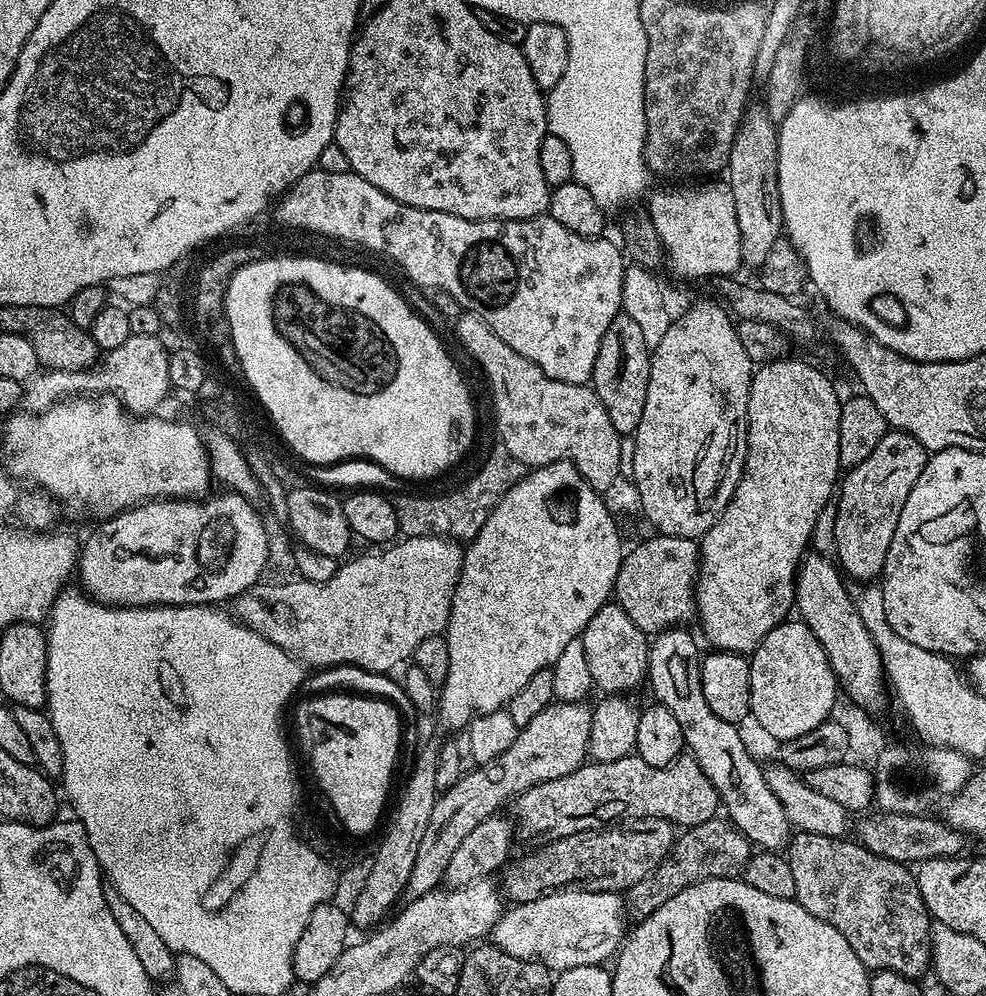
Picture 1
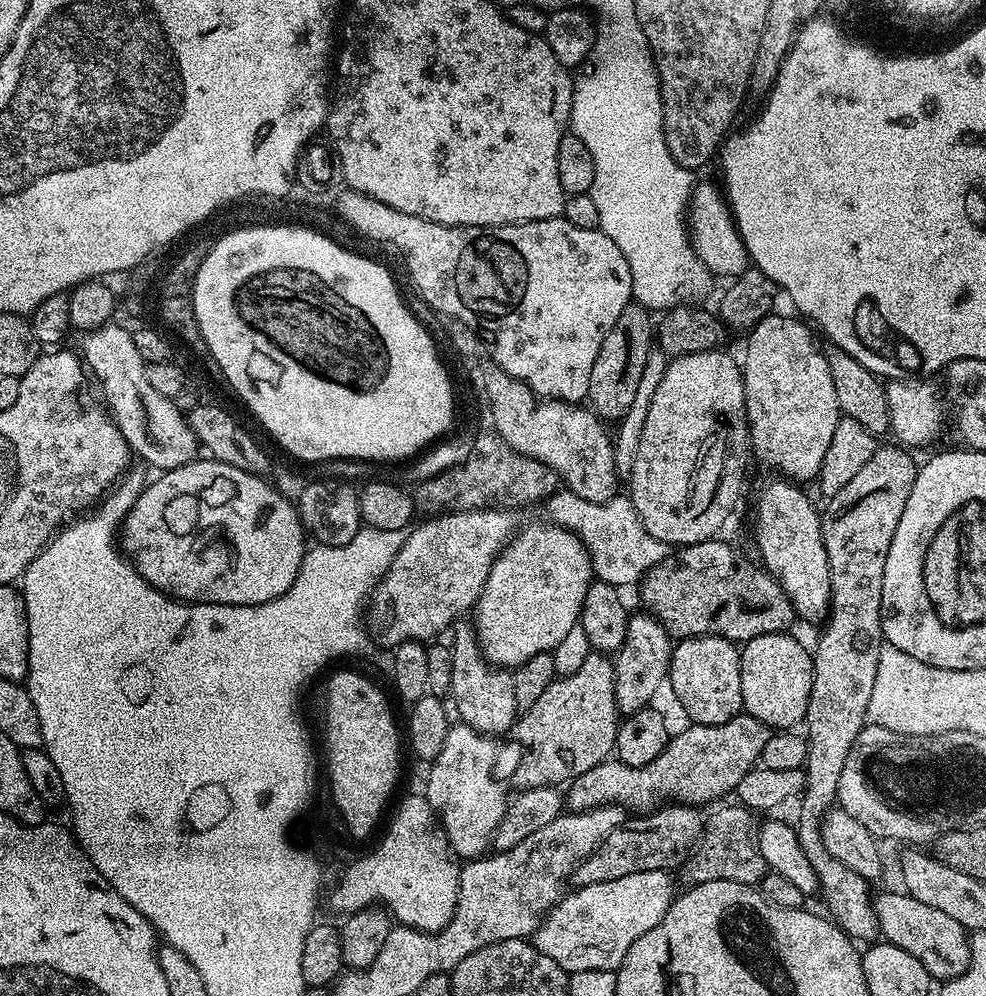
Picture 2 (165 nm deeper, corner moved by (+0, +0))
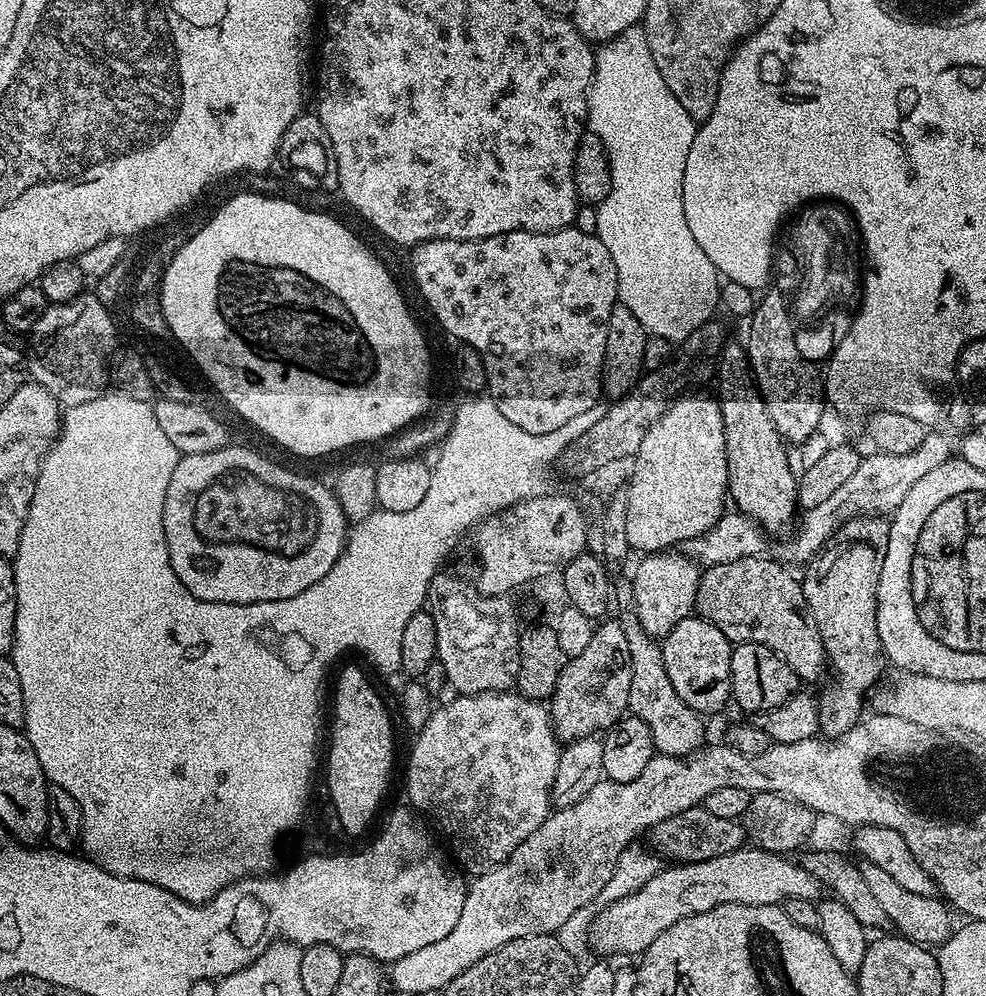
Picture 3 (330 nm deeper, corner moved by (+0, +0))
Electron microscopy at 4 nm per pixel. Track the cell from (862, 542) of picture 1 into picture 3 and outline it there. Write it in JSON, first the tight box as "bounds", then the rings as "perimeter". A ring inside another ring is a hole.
{"bounds":[802,514,889,738],"perimeter":[[[880,514],[856,516],[853,520],[848,520],[819,553],[818,559],[815,561],[816,568],[810,569],[805,576],[802,576],[808,615],[816,623],[816,629],[822,638],[822,646],[828,656],[831,671],[837,672],[836,681],[818,696],[820,732],[828,738],[842,736],[855,724],[860,723],[862,719],[860,711],[864,708],[864,695],[867,694],[868,688],[875,684],[876,679],[883,674],[884,668],[886,669],[884,647],[878,638],[876,591],[878,590],[878,578],[882,574],[882,562],[886,558],[888,526],[889,521]]]}

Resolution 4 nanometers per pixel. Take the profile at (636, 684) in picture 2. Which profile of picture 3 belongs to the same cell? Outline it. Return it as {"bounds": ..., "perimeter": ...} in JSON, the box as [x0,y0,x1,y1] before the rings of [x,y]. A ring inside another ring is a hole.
{"bounds":[631,554,701,638],"perimeter":[[[648,554],[636,568],[636,573],[631,573],[632,581],[632,611],[636,613],[638,622],[642,622],[642,630],[646,634],[663,638],[670,634],[678,622],[687,616],[693,615],[696,605],[696,590],[700,585],[701,569],[693,564],[687,556],[677,554]]]}

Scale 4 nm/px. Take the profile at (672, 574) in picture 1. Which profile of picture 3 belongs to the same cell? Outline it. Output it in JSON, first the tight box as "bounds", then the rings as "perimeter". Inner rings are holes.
{"bounds":[695,556,829,681],"perimeter":[[[747,556],[738,558],[738,562],[726,562],[722,566],[703,569],[696,590],[695,611],[700,619],[718,626],[718,630],[722,630],[722,634],[736,644],[765,644],[792,667],[797,681],[820,680],[824,676],[824,668],[826,672],[829,667],[828,656],[824,652],[816,623],[808,615],[803,583],[797,577],[795,580],[782,565],[768,559],[764,556]]]}

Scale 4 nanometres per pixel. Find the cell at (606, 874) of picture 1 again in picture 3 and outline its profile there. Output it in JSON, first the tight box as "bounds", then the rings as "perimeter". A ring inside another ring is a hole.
{"bounds":[646,806,746,864],"perimeter":[[[703,806],[691,808],[682,814],[674,814],[658,822],[646,836],[647,847],[656,856],[678,864],[706,862],[710,858],[718,858],[722,854],[736,852],[742,847],[745,840],[746,833],[743,823],[730,818],[714,818],[714,814],[707,812]]]}

